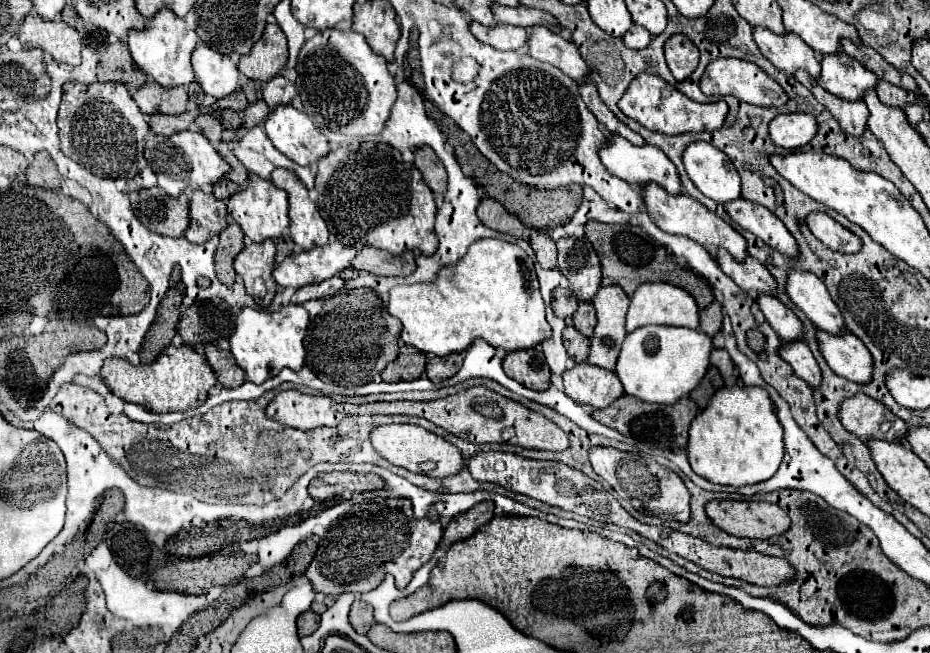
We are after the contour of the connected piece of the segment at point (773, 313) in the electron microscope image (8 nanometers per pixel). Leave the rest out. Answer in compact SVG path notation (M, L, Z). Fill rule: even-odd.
M758 296L758 306L762 314L766 316L766 322L774 328L774 332L780 336L782 342L794 342L804 340L804 330L800 318L786 308L778 298L774 296Z

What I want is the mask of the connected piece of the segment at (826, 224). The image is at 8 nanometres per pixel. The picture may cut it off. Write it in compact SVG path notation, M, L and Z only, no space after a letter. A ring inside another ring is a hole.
M812 212L806 218L808 228L812 230L812 234L830 250L838 250L844 254L854 254L862 248L862 240L852 234L848 228L844 228L842 224L834 222L830 216L826 216L824 212Z

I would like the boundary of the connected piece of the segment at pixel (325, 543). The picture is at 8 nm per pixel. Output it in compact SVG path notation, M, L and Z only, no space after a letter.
M364 498L352 502L348 510L328 526L306 576L312 580L316 592L332 596L342 592L370 592L386 574L396 578L396 588L406 588L412 572L432 558L440 540L440 520L430 516L416 518L408 498Z

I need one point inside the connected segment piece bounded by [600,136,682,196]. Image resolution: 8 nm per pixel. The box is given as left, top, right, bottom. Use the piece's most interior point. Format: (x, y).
(640, 165)

